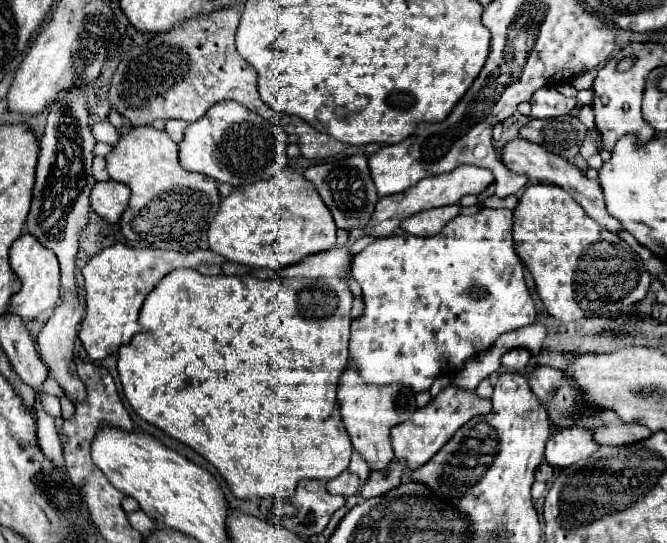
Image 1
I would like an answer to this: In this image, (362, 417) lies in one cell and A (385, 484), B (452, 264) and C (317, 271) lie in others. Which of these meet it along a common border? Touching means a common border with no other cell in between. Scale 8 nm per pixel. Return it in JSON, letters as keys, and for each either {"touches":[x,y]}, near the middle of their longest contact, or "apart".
{"A":{"touches":[382,469]},"B":{"touches":[380,384]},"C":{"touches":[338,407]}}

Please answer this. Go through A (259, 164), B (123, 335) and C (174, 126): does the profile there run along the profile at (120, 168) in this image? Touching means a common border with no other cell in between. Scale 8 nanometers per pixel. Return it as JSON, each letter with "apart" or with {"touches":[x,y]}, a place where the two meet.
{"A":{"touches":[192,171]},"B":{"touches":[130,243]},"C":{"touches":[170,137]}}

